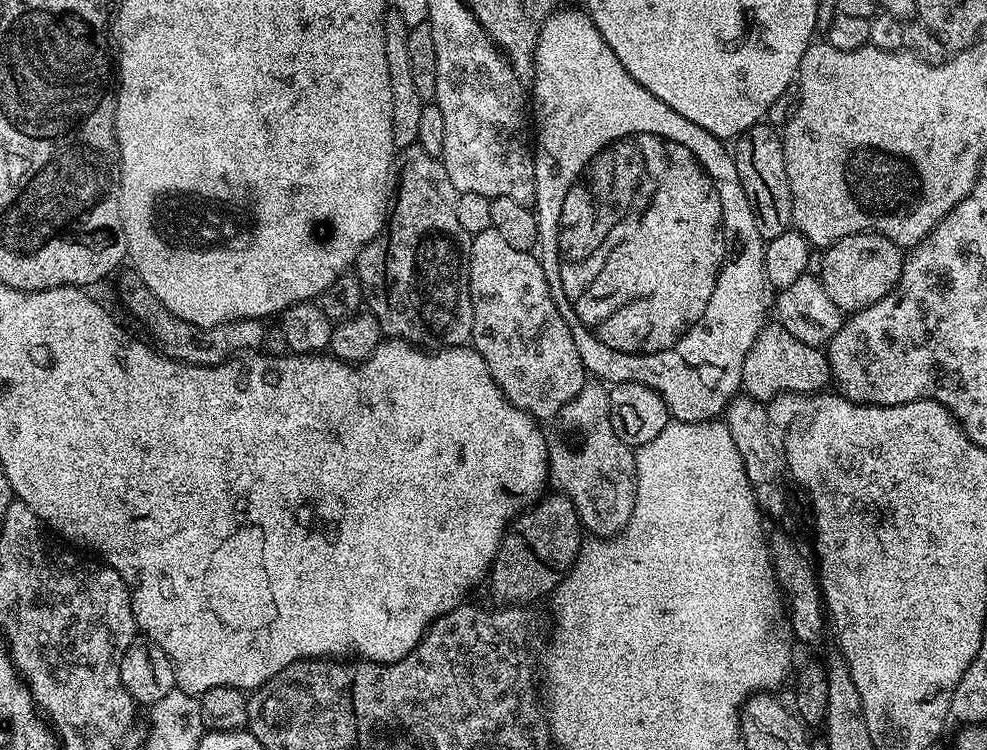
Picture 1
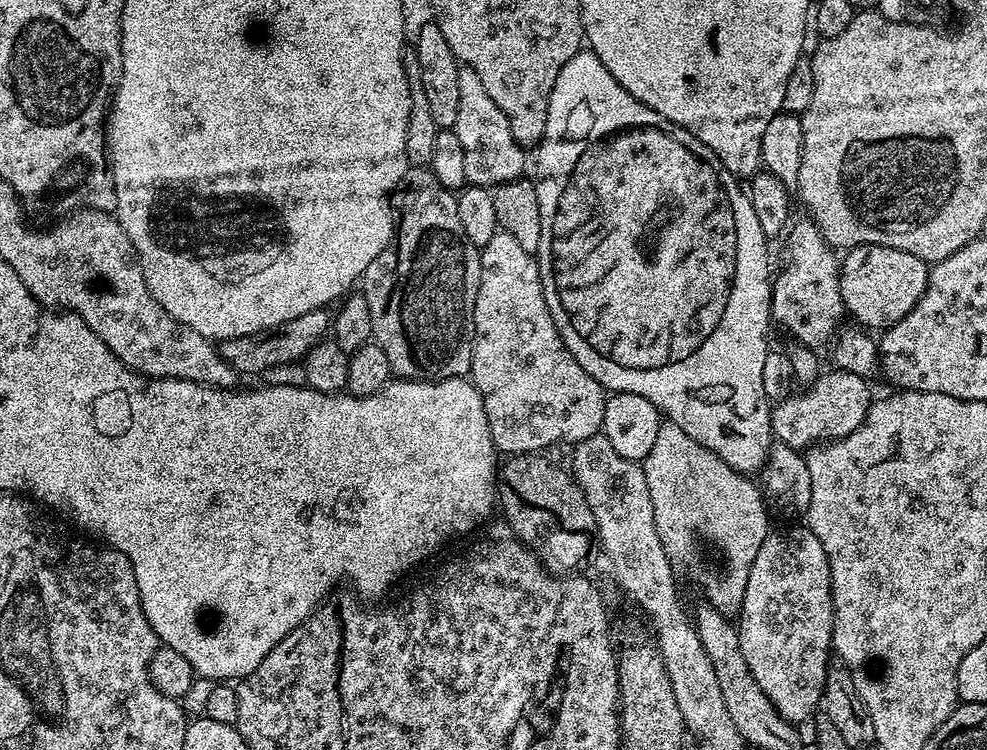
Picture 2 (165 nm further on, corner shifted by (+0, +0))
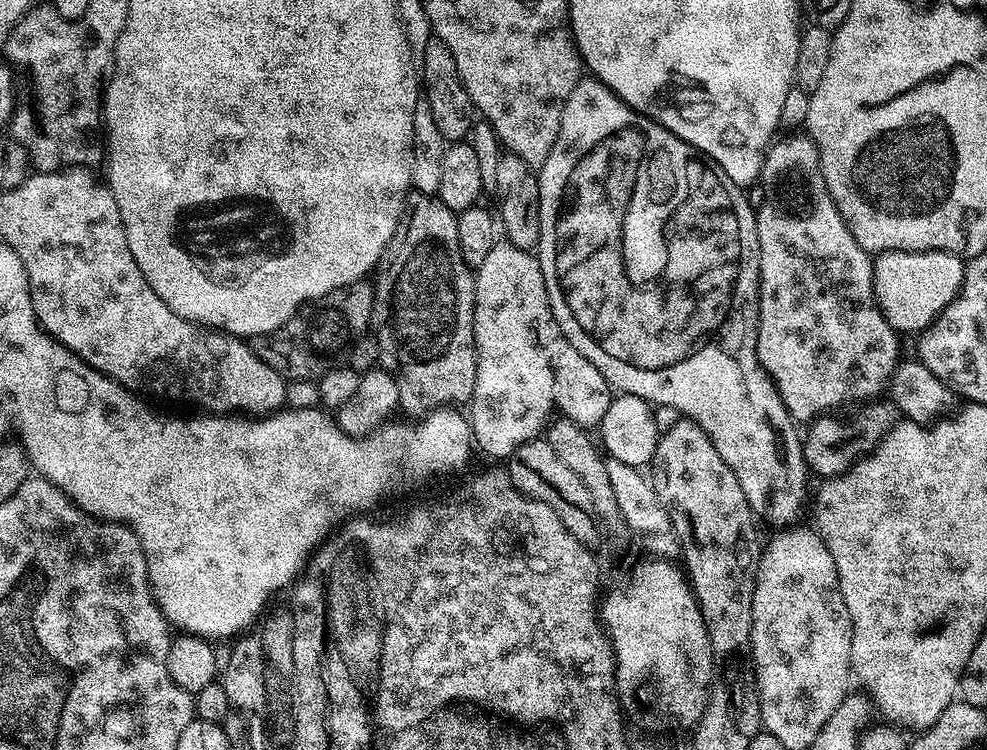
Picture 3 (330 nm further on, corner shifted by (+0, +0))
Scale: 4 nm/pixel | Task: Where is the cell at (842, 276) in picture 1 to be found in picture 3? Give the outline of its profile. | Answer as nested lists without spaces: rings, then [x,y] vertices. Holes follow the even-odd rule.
[[[881,252],[872,265],[877,303],[897,333],[925,332],[960,293],[960,288],[964,285],[965,269],[965,261],[953,252]]]

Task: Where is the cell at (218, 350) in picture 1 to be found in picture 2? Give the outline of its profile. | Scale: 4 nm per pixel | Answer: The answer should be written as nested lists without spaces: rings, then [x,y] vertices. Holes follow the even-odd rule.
[[[323,308],[310,310],[310,314],[302,314],[282,326],[272,328],[269,332],[246,334],[242,338],[230,338],[219,341],[218,351],[230,367],[241,377],[259,377],[262,372],[272,366],[294,364],[303,361],[304,357],[325,339],[330,332],[330,316]]]

